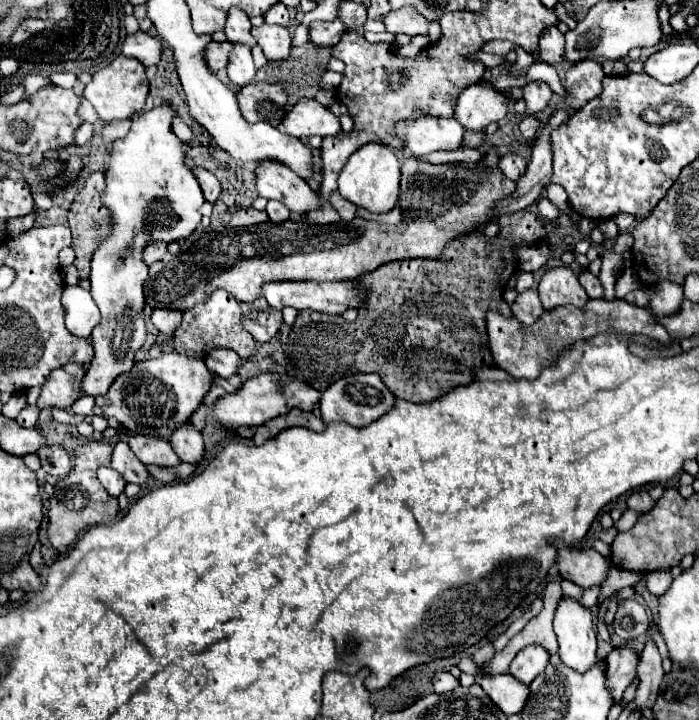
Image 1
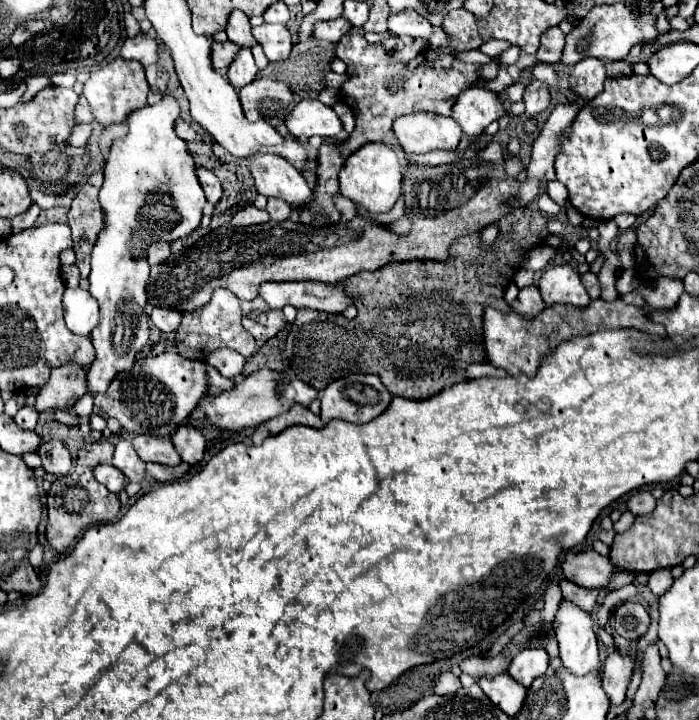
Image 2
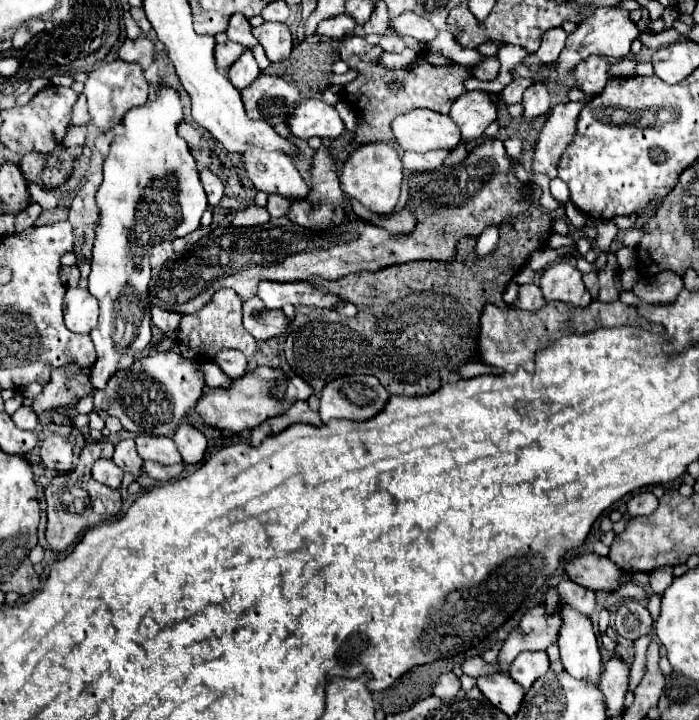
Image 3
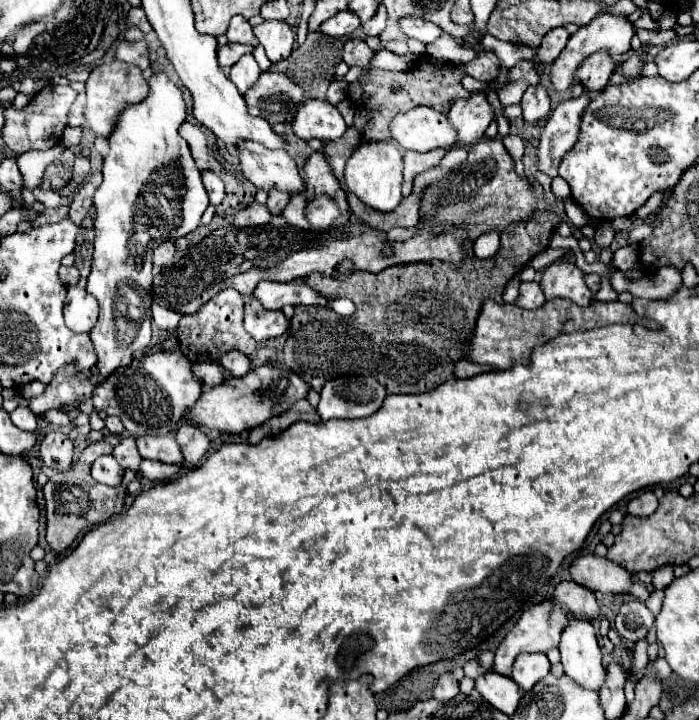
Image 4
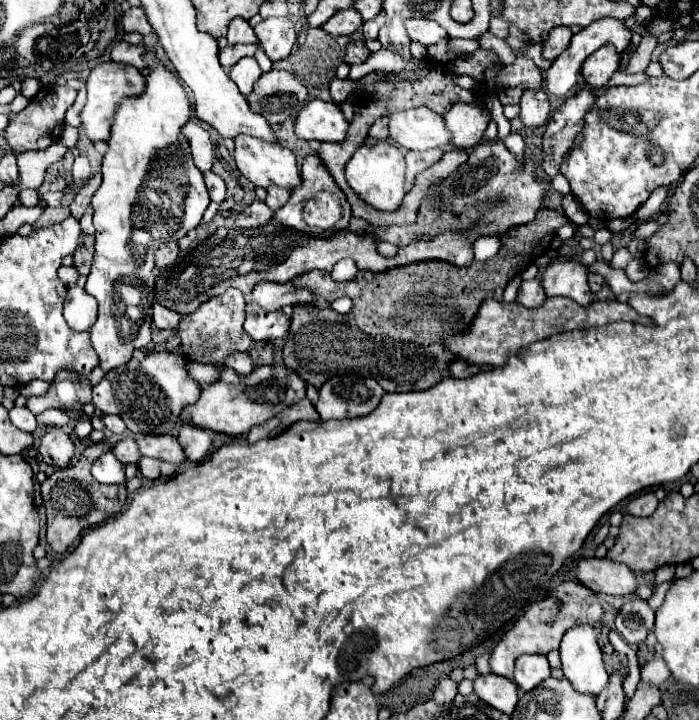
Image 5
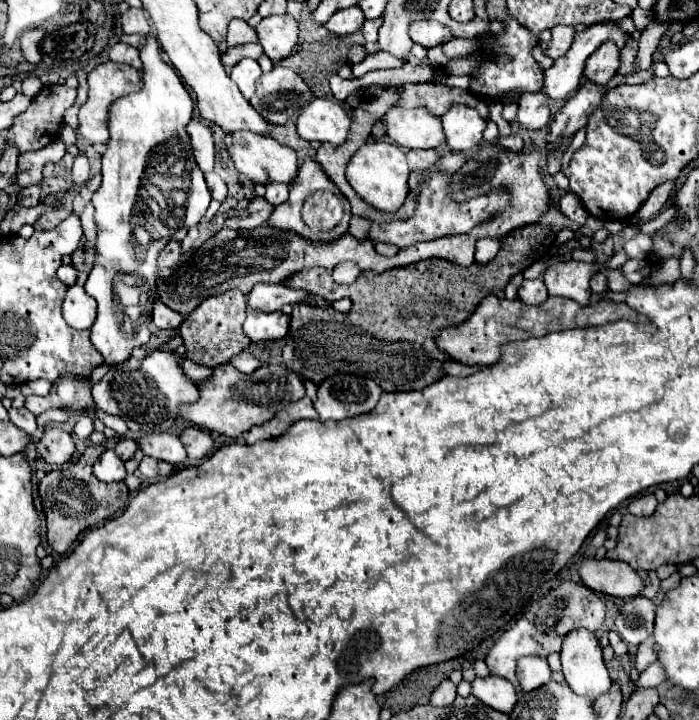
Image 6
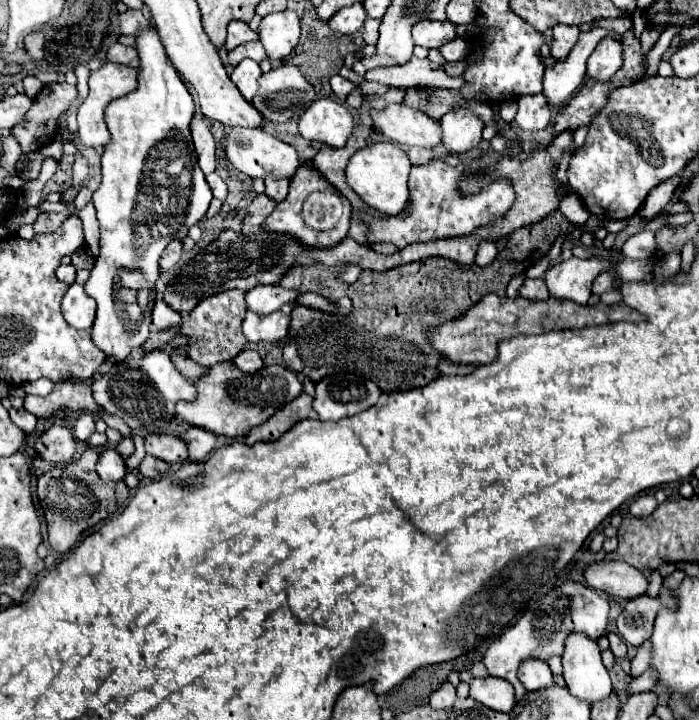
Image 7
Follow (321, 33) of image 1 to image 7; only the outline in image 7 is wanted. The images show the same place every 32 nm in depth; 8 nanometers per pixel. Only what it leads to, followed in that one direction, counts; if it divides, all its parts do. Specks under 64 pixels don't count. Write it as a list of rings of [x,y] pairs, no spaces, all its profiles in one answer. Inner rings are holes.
[[[354,4],[354,6],[342,8],[340,12],[336,12],[336,14],[328,20],[328,26],[330,26],[334,32],[340,32],[340,34],[354,34],[356,30],[362,28],[364,20],[366,20],[364,6]]]

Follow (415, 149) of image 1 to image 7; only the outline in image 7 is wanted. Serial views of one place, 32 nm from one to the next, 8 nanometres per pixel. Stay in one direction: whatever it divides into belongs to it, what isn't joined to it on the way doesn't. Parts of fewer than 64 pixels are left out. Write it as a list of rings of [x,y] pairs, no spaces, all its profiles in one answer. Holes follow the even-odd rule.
[[[390,104],[382,112],[372,112],[374,128],[386,138],[402,146],[434,148],[442,142],[442,128],[436,118],[430,118],[422,110],[414,110],[402,104]]]

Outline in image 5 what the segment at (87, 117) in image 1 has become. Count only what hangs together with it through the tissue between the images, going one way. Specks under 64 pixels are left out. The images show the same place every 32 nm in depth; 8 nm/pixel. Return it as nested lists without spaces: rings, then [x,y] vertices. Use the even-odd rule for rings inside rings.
[[[81,89],[77,93],[77,97],[75,99],[74,104],[66,112],[66,115],[65,115],[66,124],[73,127],[81,126],[80,113],[86,103],[86,100],[87,100],[86,89]]]

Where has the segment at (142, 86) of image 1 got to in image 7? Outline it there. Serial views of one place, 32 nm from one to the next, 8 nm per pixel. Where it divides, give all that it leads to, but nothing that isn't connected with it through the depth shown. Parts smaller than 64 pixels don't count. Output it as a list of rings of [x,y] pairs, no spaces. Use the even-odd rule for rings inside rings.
[[[106,62],[102,64],[98,70],[90,72],[90,94],[88,98],[84,100],[84,104],[78,108],[78,140],[84,144],[84,146],[104,146],[110,136],[108,136],[108,128],[106,128],[106,122],[104,122],[104,110],[106,106],[120,98],[120,96],[126,96],[128,92],[136,90],[138,86],[138,72],[126,64],[112,64],[112,62]]]

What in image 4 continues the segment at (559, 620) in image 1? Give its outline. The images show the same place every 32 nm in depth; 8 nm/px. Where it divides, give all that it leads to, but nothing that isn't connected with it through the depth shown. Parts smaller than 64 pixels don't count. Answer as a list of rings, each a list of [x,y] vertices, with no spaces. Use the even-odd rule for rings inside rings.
[[[568,614],[568,626],[560,638],[560,656],[564,672],[580,686],[600,690],[604,682],[602,654],[596,640],[596,630],[588,620]]]

